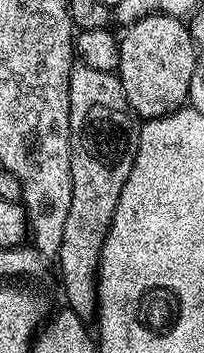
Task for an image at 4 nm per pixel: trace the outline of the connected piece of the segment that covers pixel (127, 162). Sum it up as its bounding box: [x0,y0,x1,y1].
[55,64,142,320]

